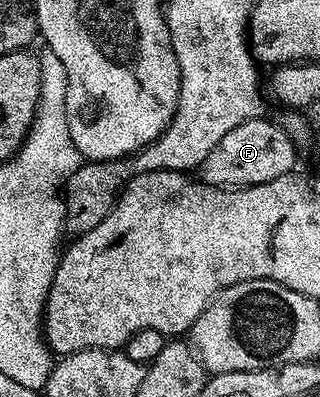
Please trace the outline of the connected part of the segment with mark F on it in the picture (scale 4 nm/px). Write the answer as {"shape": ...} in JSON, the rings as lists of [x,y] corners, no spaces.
{"shape":[[[257,118],[242,122],[242,126],[234,126],[214,150],[206,158],[206,162],[198,169],[199,179],[205,184],[213,184],[215,188],[249,188],[262,182],[274,182],[274,178],[282,178],[293,171],[296,164],[296,148],[293,137],[284,131],[279,123],[271,124],[268,118]]]}

